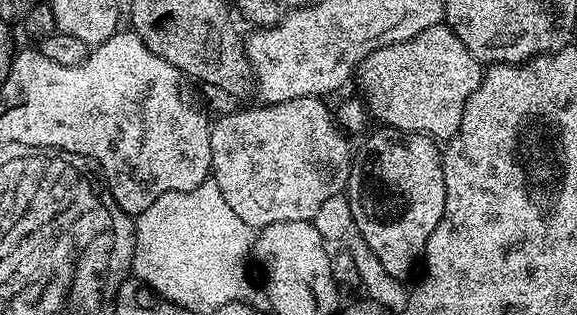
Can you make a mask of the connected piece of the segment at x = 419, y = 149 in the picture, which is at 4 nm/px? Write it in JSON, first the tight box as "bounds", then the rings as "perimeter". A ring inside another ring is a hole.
{"bounds":[344,126,444,281],"perimeter":[[[385,126],[377,130],[379,132],[371,131],[365,137],[367,140],[363,142],[359,152],[357,149],[353,153],[350,179],[346,182],[344,195],[350,199],[357,235],[372,248],[372,252],[380,258],[380,263],[393,278],[405,281],[406,275],[414,267],[417,269],[425,257],[428,238],[432,238],[432,230],[436,230],[444,214],[443,149],[435,137],[425,136],[420,132],[401,132],[399,128]],[[374,176],[378,179],[378,188],[382,192],[374,192]]]}

